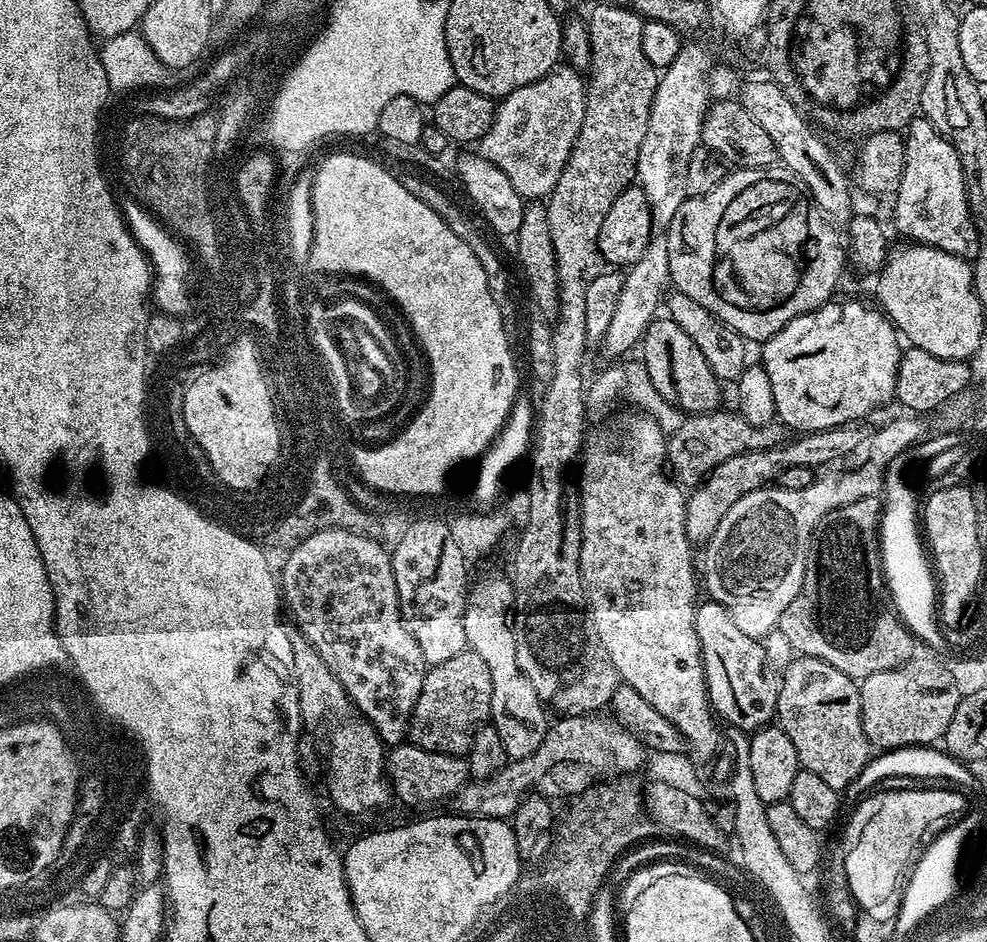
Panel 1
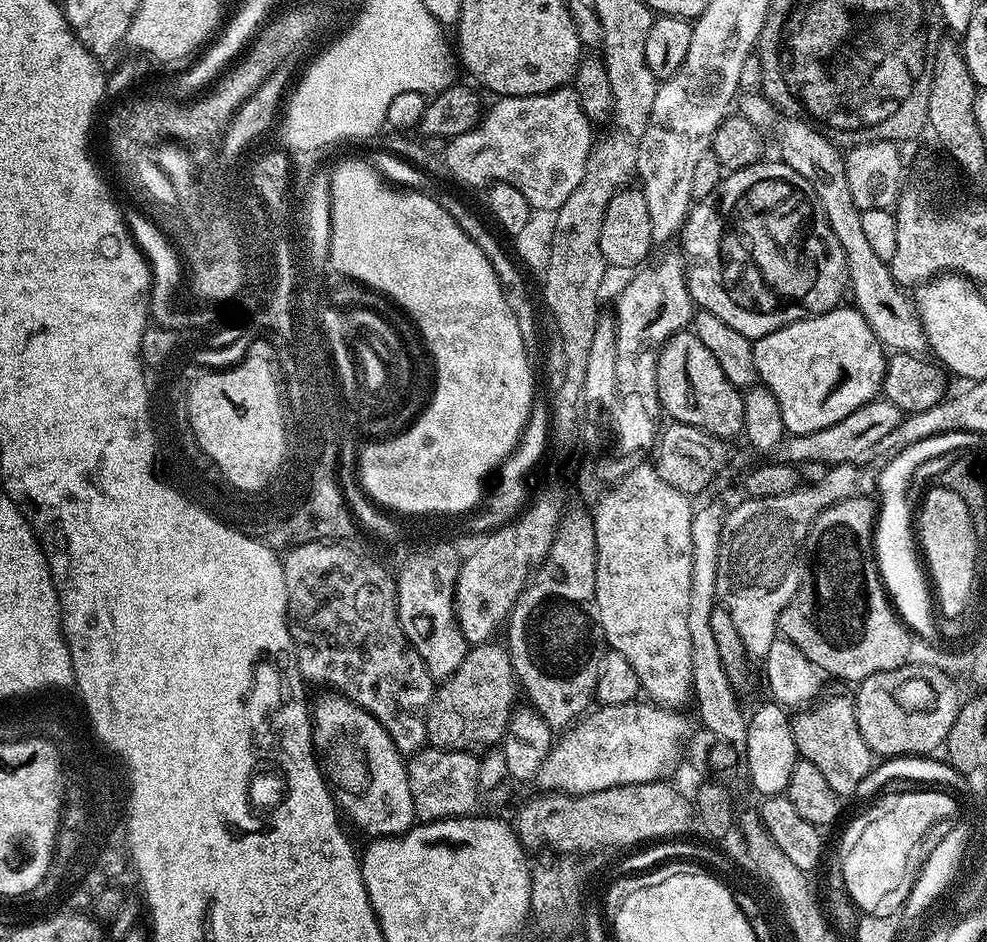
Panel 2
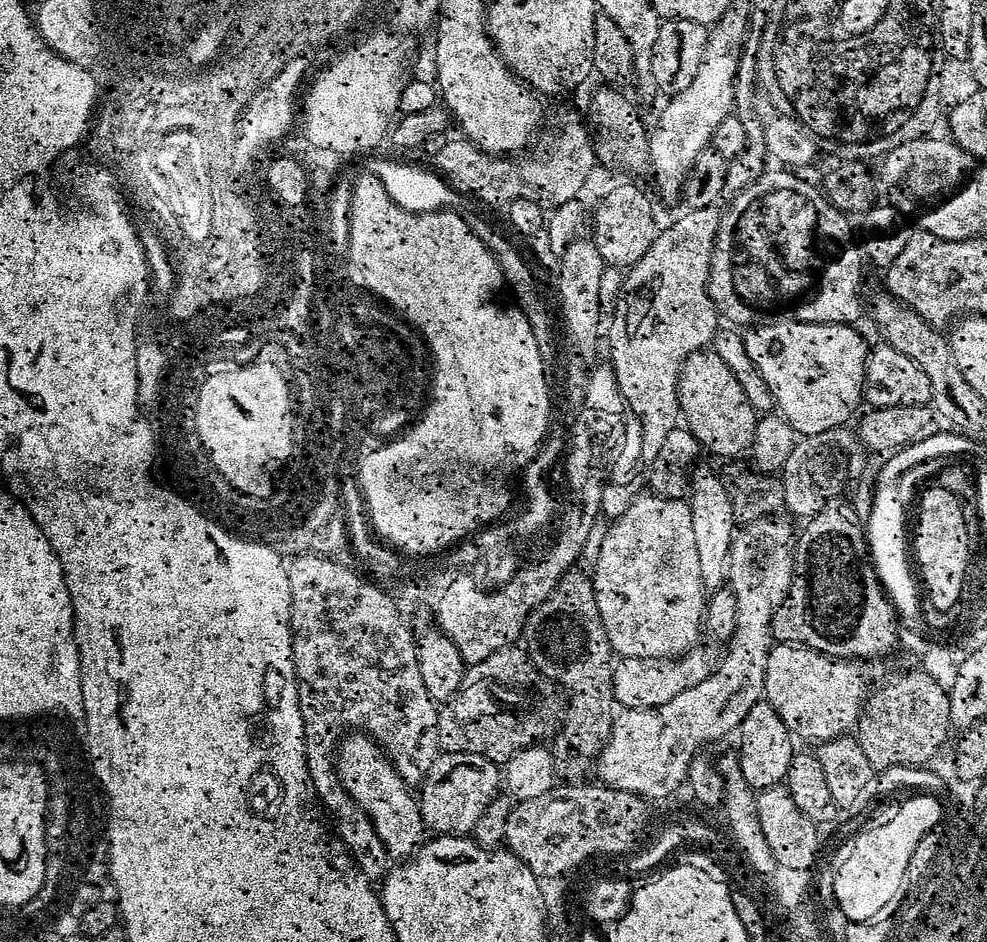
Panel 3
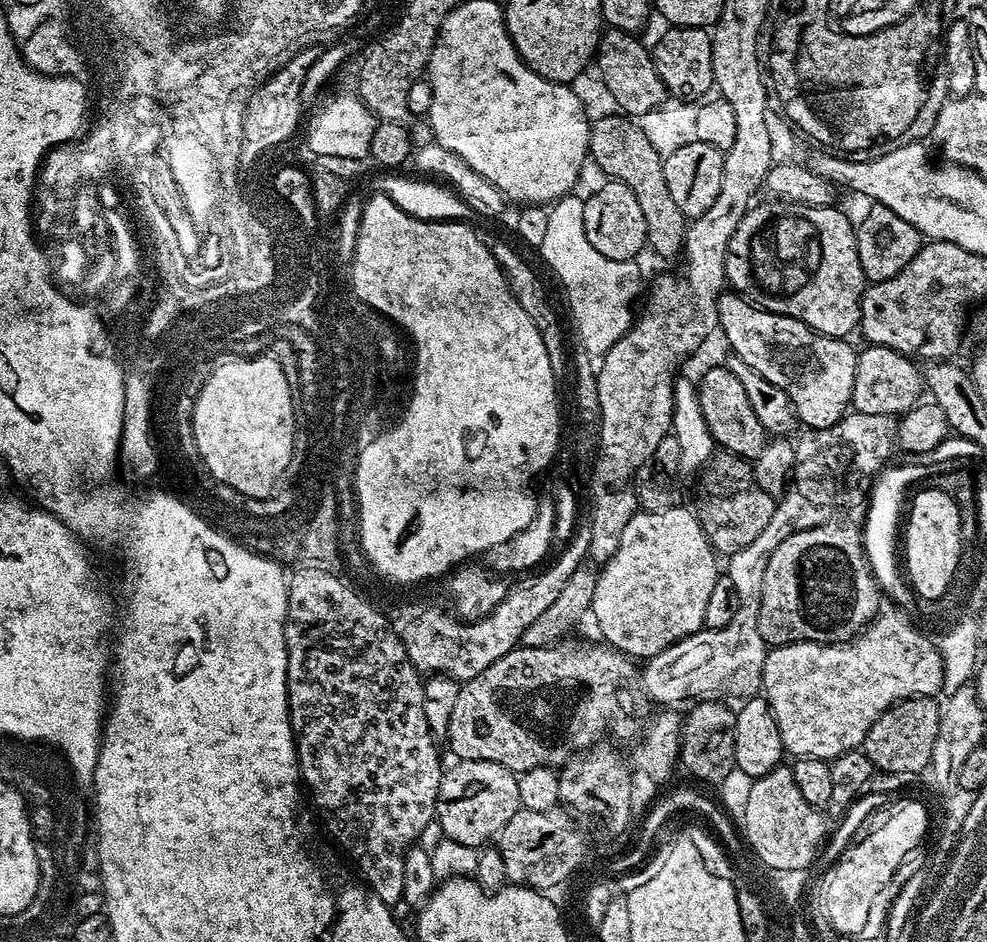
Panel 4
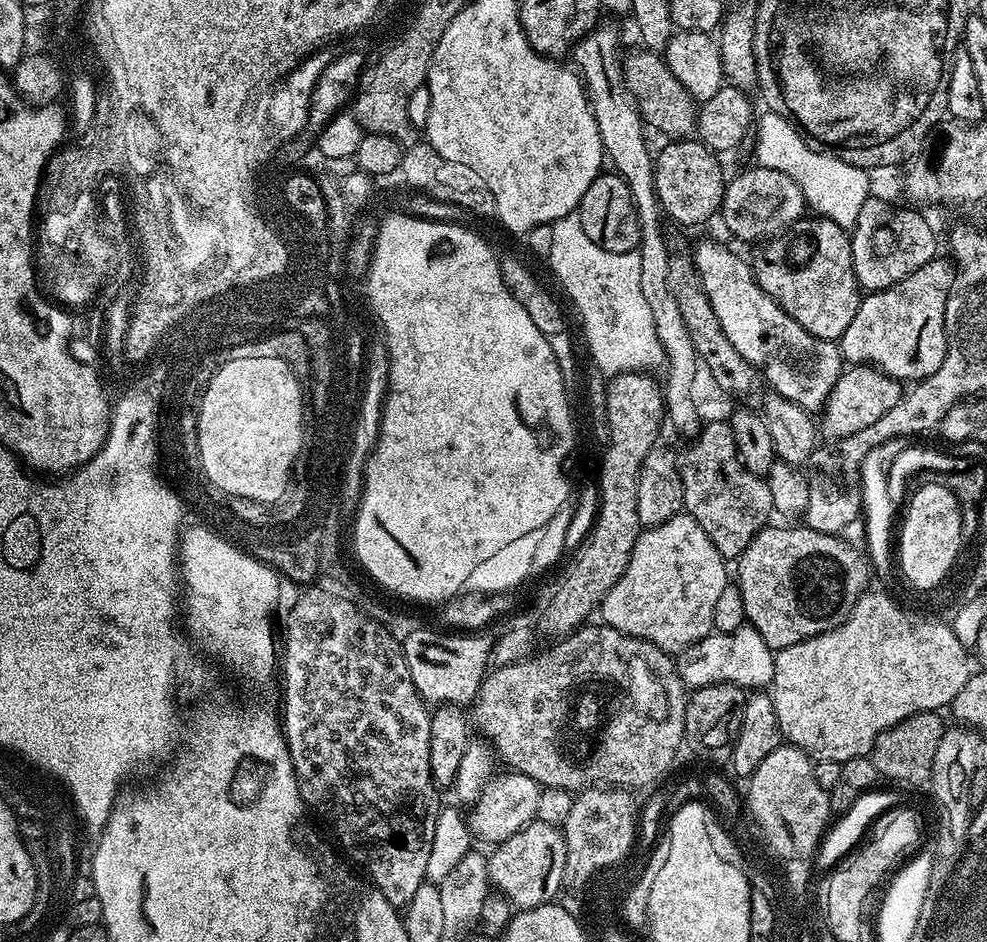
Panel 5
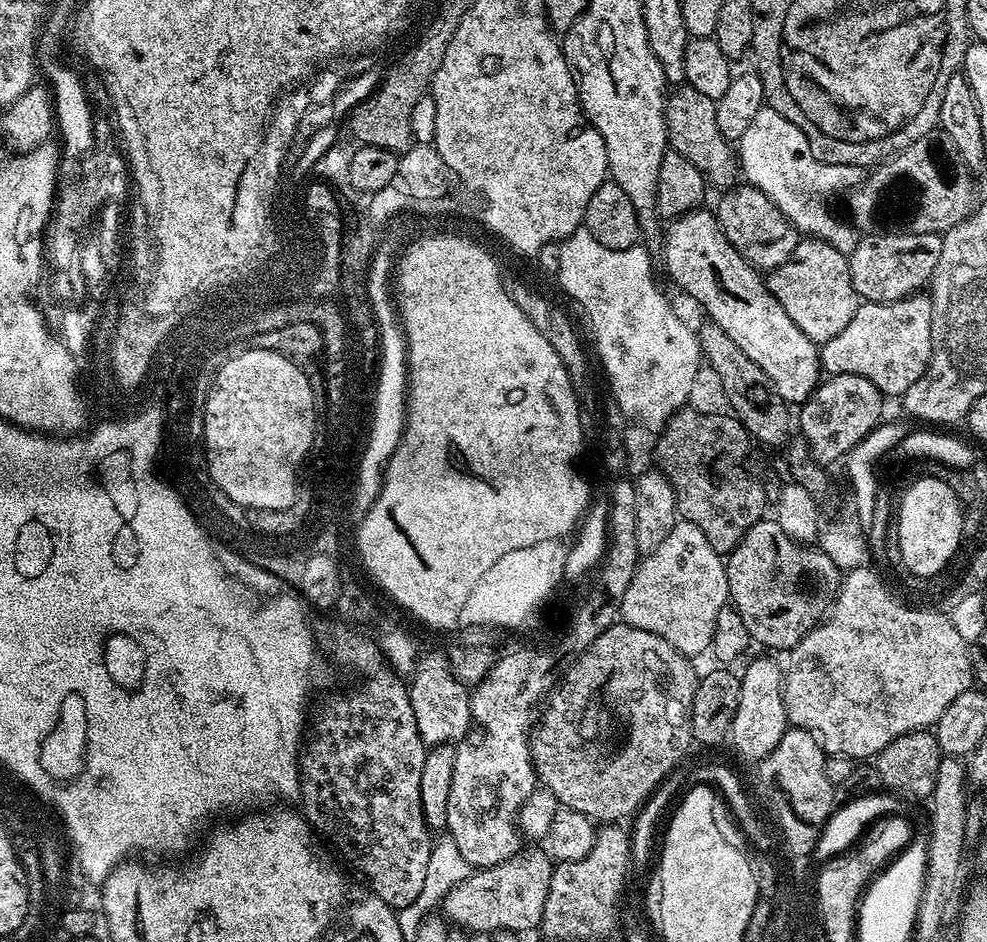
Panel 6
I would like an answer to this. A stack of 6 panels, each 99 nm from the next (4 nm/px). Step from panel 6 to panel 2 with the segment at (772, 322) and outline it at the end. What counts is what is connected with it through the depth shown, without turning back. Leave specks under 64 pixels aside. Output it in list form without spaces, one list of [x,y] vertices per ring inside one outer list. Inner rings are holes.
[[[844,307],[831,308],[821,316],[809,316],[807,320],[796,320],[753,343],[757,377],[762,381],[763,387],[768,388],[774,398],[778,398],[785,433],[805,436],[814,430],[834,426],[834,422],[846,418],[846,414],[854,414],[854,410],[881,395],[886,349],[874,330],[870,330],[866,318],[862,318],[855,307]]]

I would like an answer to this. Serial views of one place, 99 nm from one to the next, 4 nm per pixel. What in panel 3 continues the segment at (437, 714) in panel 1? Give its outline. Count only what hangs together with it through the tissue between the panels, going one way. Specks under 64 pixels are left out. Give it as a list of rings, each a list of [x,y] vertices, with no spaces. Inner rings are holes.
[[[509,646],[490,654],[490,658],[482,658],[482,662],[465,671],[456,693],[439,705],[440,734],[447,751],[478,754],[488,760],[507,762],[515,752],[540,738],[544,731],[555,733],[561,708],[562,696],[557,685],[540,675],[523,647]]]

